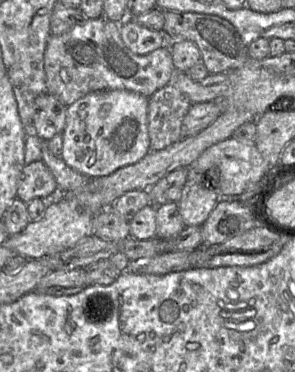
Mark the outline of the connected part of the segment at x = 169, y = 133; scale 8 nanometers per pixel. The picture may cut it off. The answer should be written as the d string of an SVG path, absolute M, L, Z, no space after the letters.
M166 85L148 98L150 151L166 149L180 141L182 122L192 102L172 85Z

